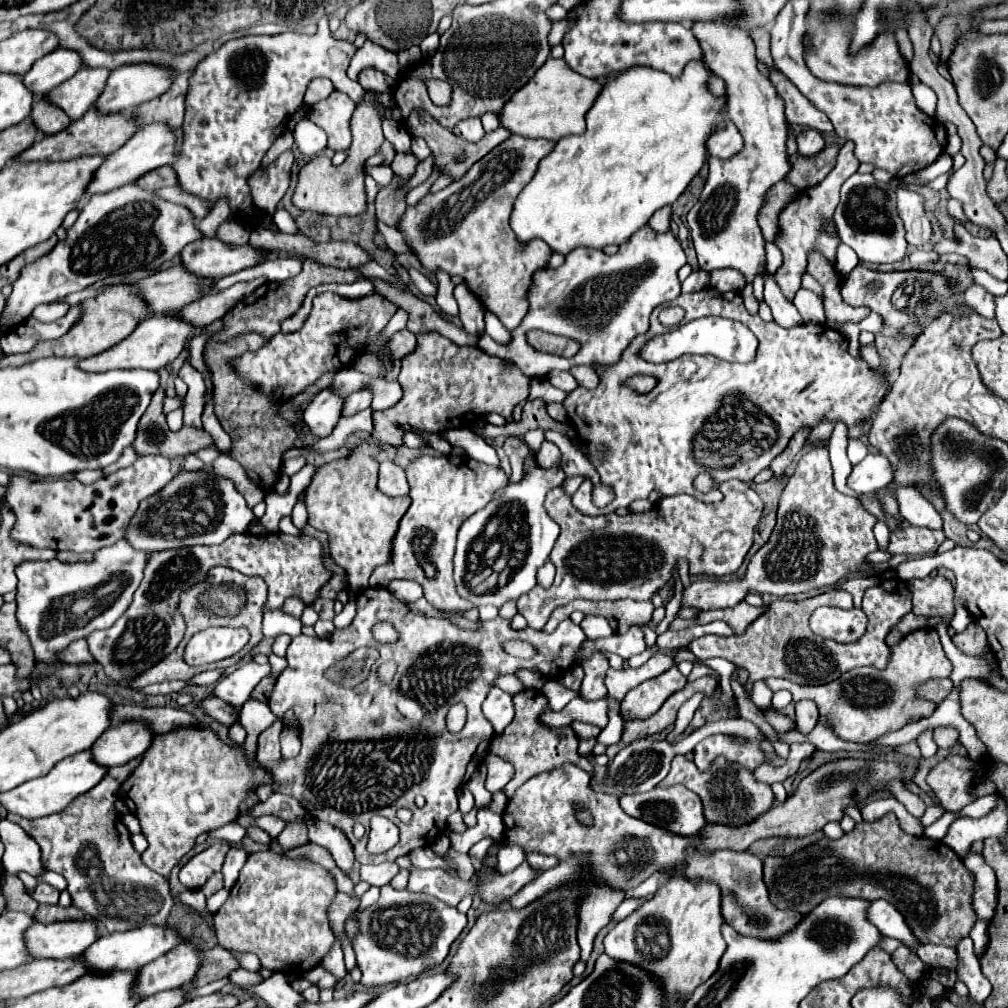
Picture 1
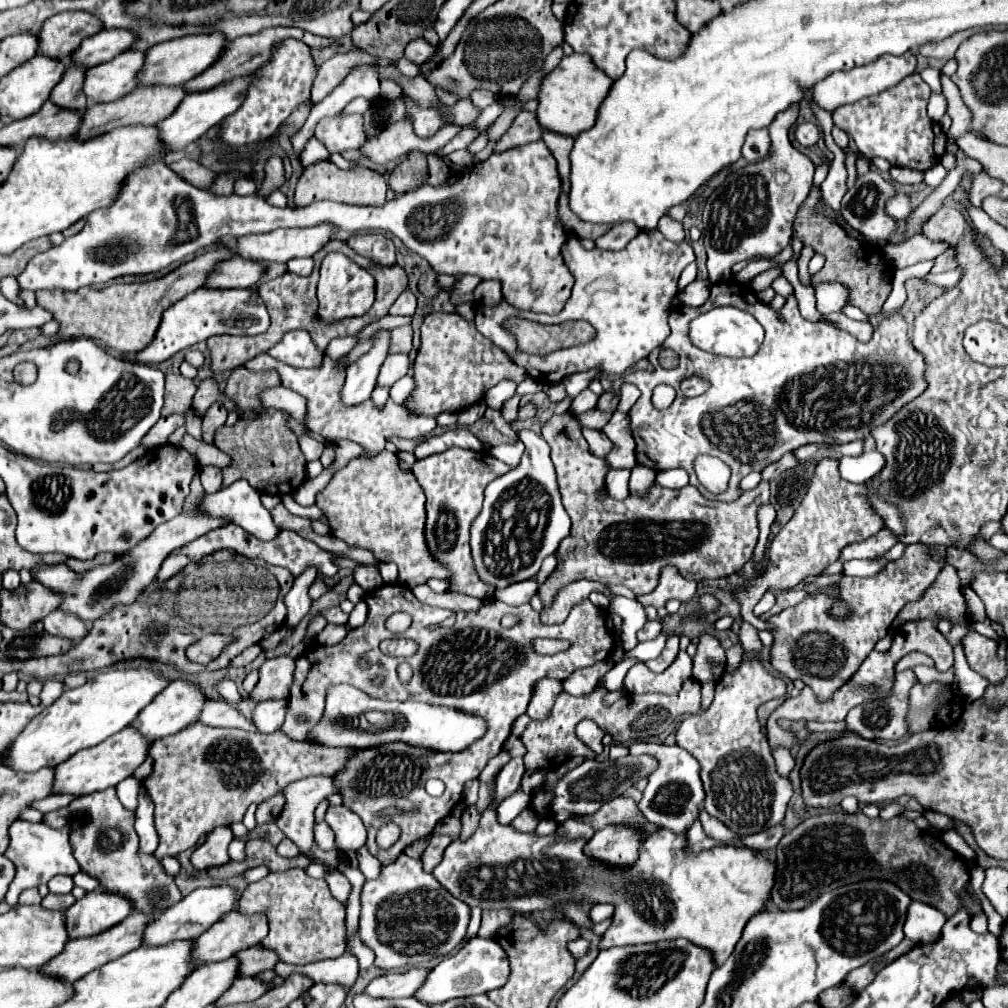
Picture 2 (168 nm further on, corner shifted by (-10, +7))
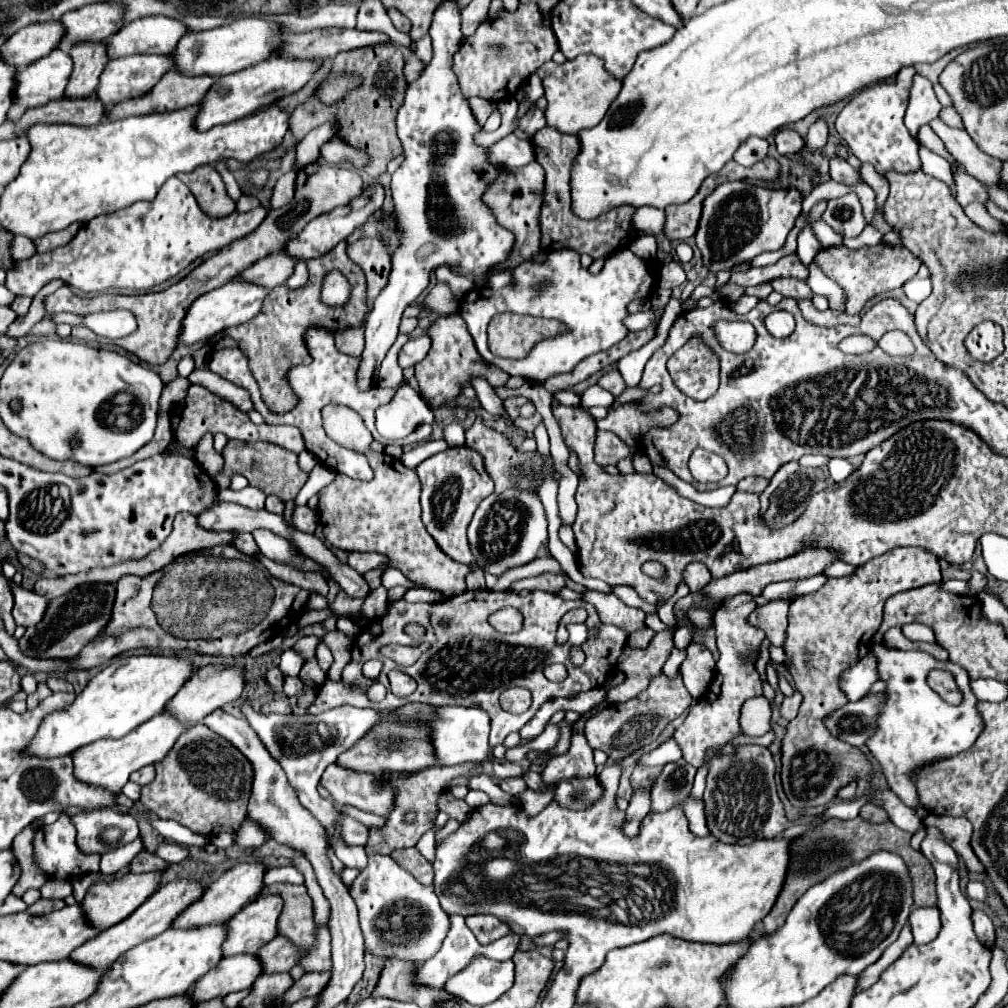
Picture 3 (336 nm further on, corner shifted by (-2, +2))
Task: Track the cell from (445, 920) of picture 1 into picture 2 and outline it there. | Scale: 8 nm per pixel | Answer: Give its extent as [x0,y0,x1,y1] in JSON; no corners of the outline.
[360,854,470,970]

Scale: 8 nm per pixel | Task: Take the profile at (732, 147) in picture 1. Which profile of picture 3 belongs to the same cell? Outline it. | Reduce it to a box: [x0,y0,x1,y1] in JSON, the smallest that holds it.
[734,137,768,167]

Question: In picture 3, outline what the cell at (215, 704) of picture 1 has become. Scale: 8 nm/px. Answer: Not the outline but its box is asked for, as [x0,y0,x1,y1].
[266,667,284,693]

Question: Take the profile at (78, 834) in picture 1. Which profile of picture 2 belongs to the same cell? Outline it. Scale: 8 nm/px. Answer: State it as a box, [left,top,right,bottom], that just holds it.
[42,788,182,916]

